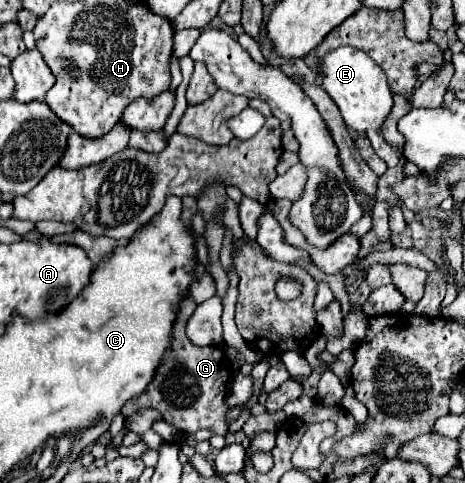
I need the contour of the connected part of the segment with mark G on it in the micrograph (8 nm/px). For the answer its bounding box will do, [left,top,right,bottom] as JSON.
[123,296,231,436]

